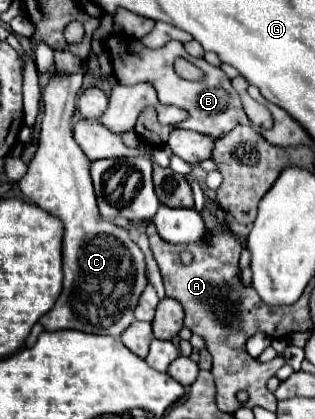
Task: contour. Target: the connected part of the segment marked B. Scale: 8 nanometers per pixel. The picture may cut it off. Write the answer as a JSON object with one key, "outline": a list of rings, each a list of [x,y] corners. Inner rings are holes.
{"outline":[[[111,35],[111,37],[105,39],[105,49],[111,55],[113,75],[121,85],[151,83],[155,87],[155,91],[157,91],[157,97],[159,97],[161,105],[175,105],[175,107],[181,107],[181,109],[185,109],[189,113],[189,117],[183,123],[179,123],[177,127],[199,131],[203,135],[219,139],[219,137],[227,135],[235,125],[251,125],[251,121],[247,119],[247,115],[245,115],[245,111],[241,107],[237,91],[231,87],[229,77],[221,69],[209,65],[205,59],[193,59],[185,51],[183,43],[169,41],[161,49],[147,49],[137,39],[127,39],[125,35]],[[177,57],[183,57],[183,59],[191,61],[195,67],[199,67],[203,71],[203,79],[201,81],[181,79],[173,71],[173,61]]]}

